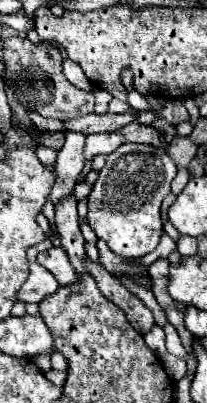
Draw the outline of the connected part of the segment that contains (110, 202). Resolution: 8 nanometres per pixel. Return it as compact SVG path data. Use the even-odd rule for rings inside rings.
M127 143L111 153L89 195L87 221L97 239L103 239L117 255L127 259L139 259L153 251L159 245L163 231L159 207L163 197L169 193L169 185L175 175L177 165L165 149Z

